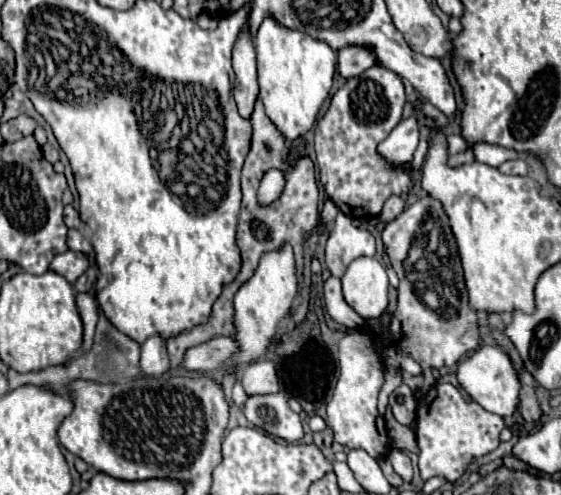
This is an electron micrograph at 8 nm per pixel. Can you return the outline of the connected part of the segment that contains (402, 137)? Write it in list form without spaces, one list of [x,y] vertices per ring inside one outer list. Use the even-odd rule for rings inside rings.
[[[416,116],[402,120],[384,142],[378,144],[378,154],[388,162],[390,168],[402,168],[412,162],[412,154],[418,146],[418,122]]]

